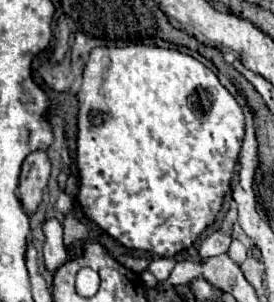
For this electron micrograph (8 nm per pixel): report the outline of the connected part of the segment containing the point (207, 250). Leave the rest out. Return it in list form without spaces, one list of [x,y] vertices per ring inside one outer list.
[[[213,232],[199,248],[199,254],[201,258],[211,258],[211,256],[217,256],[217,254],[223,254],[229,250],[229,244],[231,244],[231,238],[221,234],[221,232]]]

